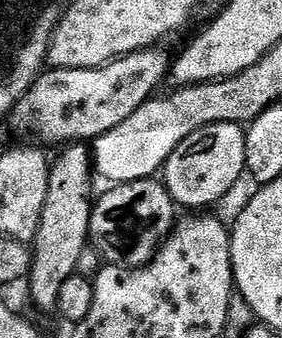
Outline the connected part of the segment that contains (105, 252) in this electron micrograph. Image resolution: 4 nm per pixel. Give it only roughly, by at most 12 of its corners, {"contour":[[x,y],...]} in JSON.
{"contour":[[159,178],[92,205],[105,264],[145,267],[178,222]]}

